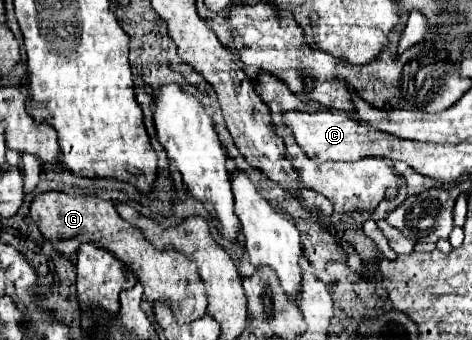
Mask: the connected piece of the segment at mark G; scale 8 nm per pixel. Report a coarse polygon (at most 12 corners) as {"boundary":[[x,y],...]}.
{"boundary":[[44,191],[30,215],[62,255],[100,243],[178,321],[206,311],[196,261],[156,249],[96,195]]}

